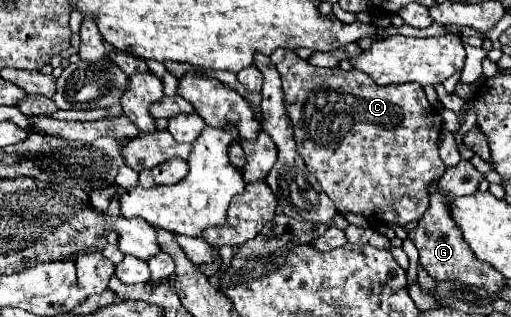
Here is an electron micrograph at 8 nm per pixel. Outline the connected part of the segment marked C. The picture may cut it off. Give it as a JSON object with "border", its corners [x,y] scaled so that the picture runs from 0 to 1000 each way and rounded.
{"border":[[[542,155],[530,174],[530,192],[550,230],[558,338],[573,394],[581,483],[593,495],[601,533],[620,558],[656,653],[671,678],[703,672],[777,710],[824,691],[840,653],[840,584],[859,571],[875,533],[859,495],[863,363],[840,331],[828,274],[820,262],[738,274],[738,262],[730,262],[730,249],[710,224],[613,211],[577,161]]]}

